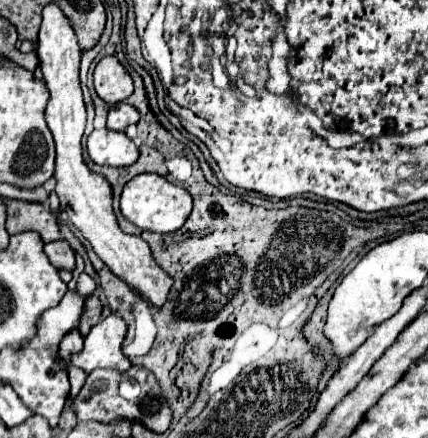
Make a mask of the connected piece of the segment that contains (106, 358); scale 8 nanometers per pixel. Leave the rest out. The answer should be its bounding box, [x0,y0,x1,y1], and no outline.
[72,315,130,373]

